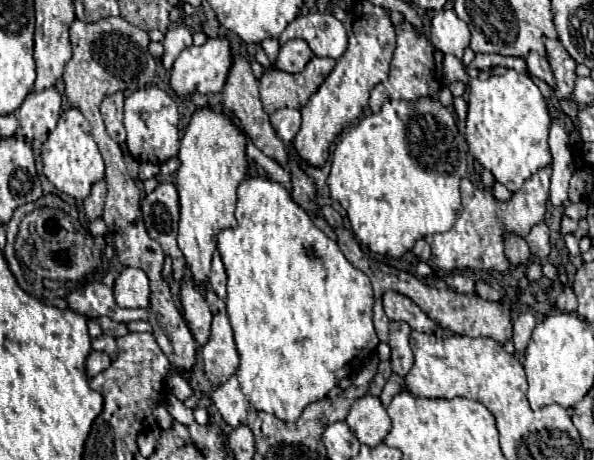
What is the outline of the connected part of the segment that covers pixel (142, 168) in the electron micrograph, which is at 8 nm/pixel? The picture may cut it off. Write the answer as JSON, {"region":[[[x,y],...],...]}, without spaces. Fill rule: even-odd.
{"region":[[[142,162],[139,165],[138,178],[142,181],[156,177],[160,173],[160,166],[152,163]]]}

